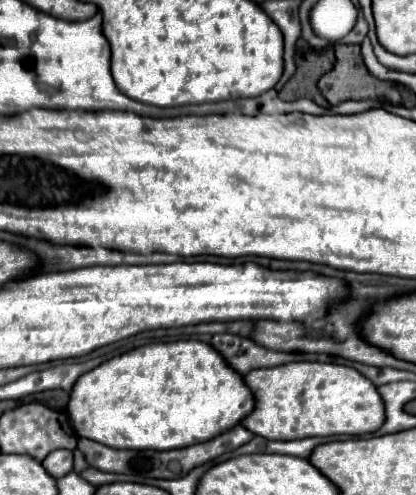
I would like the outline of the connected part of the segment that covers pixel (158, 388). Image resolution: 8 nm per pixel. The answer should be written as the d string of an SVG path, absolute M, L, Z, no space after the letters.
M179 340L167 344L149 344L115 356L101 366L85 372L73 386L67 412L77 436L97 440L111 448L129 450L173 450L199 444L237 426L255 406L251 390L243 378L221 360L209 344L199 340Z

